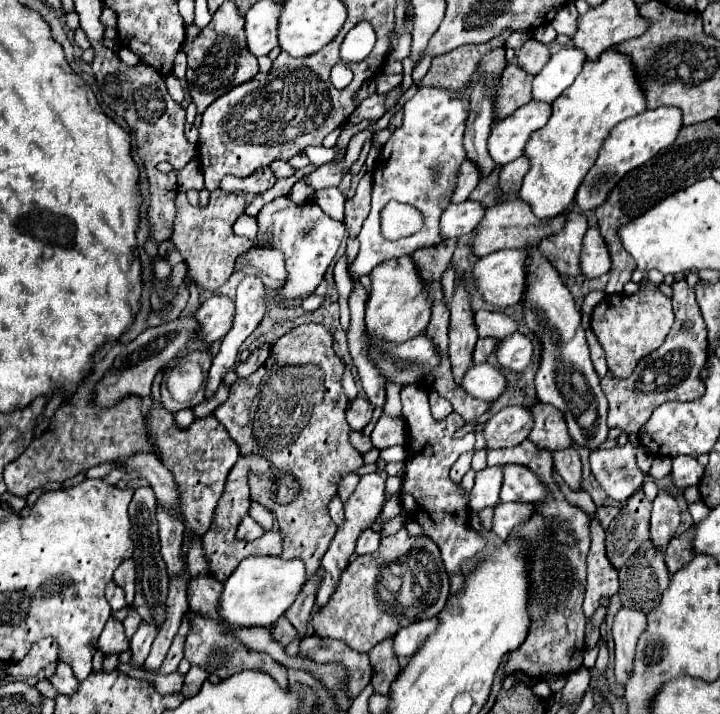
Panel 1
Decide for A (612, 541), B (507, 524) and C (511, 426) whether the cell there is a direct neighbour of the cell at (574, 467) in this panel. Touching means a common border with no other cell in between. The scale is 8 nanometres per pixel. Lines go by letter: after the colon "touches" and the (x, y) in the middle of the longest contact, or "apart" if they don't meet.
A: apart
B: apart
C: apart

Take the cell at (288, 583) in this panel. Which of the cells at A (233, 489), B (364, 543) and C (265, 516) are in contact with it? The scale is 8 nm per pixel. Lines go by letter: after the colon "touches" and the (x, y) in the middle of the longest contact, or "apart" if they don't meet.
A: touches (249, 557)
B: apart
C: apart

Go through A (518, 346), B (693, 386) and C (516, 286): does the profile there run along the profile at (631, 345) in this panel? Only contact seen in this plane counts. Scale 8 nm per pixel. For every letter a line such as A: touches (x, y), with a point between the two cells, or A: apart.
A: apart
B: touches (651, 351)
C: apart

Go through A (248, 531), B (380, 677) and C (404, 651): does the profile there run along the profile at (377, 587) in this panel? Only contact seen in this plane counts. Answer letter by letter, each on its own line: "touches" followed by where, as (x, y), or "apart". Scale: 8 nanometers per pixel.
A: apart
B: touches (380, 641)
C: touches (414, 622)

